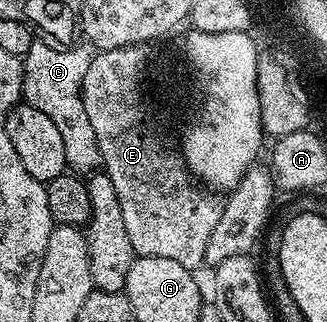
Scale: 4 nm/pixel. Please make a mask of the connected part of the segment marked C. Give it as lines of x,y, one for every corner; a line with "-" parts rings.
43,38
32,39
23,60
23,100
29,106
41,110
41,114
46,114
56,124
65,142
68,169
75,174
90,174
101,164
97,134
93,134
93,126
85,115
83,101
83,79
85,70
89,70
93,52
83,42
76,48
67,47
71,46
56,46

